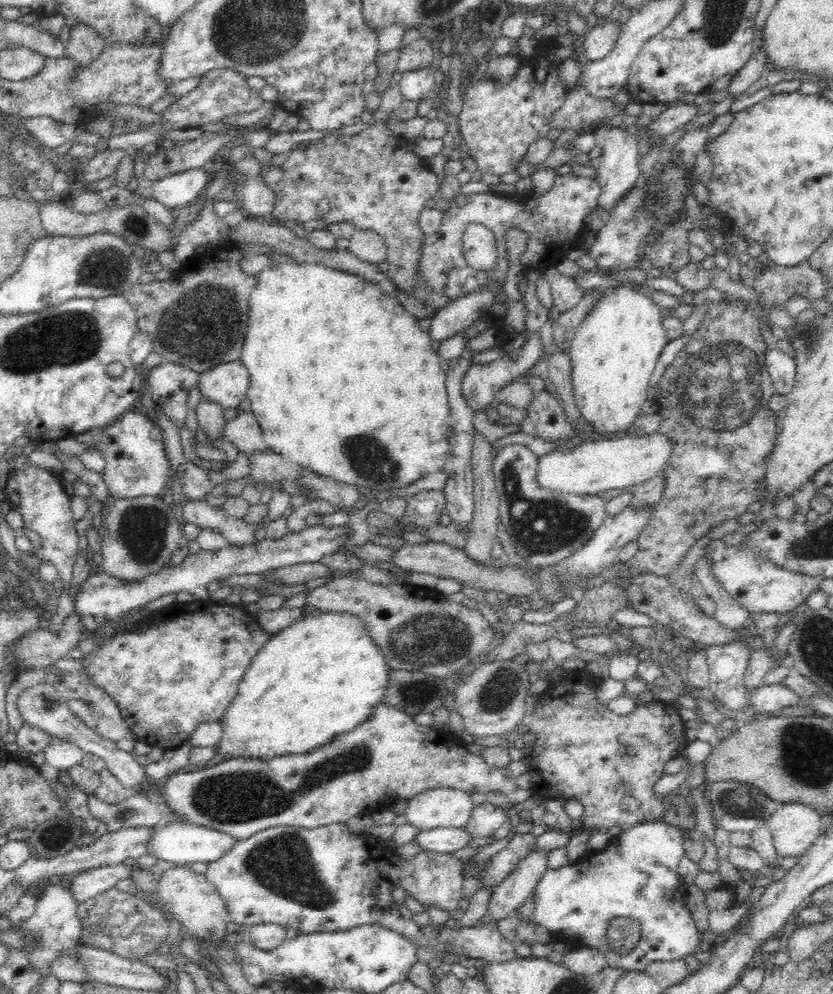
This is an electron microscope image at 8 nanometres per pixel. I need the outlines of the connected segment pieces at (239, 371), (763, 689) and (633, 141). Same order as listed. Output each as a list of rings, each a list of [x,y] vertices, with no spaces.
[[[241,361],[218,364],[216,368],[199,374],[197,388],[202,400],[210,400],[223,409],[236,408],[245,399],[250,385],[248,370]]]
[[[782,683],[773,685],[760,685],[751,691],[750,700],[747,705],[750,706],[754,714],[765,716],[768,712],[776,712],[780,708],[786,708],[800,704],[802,698],[792,689],[788,689]]]
[[[601,124],[590,132],[594,136],[595,145],[601,148],[601,156],[595,167],[598,171],[597,181],[602,189],[599,207],[602,208],[605,216],[608,210],[612,210],[612,206],[618,202],[618,198],[624,196],[626,190],[634,186],[636,178],[641,173],[639,160],[642,151],[638,144],[637,134],[623,126]]]

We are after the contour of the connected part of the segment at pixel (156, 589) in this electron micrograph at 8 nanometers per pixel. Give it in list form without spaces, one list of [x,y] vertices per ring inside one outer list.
[[[320,524],[310,525],[298,532],[289,532],[279,539],[262,539],[253,545],[228,545],[227,547],[207,551],[202,548],[190,555],[174,568],[164,567],[155,575],[148,575],[138,582],[124,583],[104,572],[91,574],[84,582],[74,588],[71,594],[72,605],[84,632],[92,633],[105,622],[134,608],[140,608],[146,602],[156,600],[166,594],[189,593],[194,601],[210,599],[206,586],[212,580],[224,580],[238,574],[264,575],[265,572],[284,568],[298,563],[316,562],[326,554],[336,553],[340,546],[346,545],[346,536],[350,527],[344,525],[324,528]]]

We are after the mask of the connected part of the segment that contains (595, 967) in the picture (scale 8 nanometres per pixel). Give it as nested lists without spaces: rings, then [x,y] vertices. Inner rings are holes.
[[[590,947],[566,952],[561,964],[581,976],[591,976],[596,972],[607,970],[609,967],[605,954]]]

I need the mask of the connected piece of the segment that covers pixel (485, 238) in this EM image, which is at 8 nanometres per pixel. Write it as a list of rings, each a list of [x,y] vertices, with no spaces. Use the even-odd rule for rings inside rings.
[[[472,222],[466,227],[462,241],[462,251],[468,266],[486,273],[498,266],[497,241],[492,230]]]

